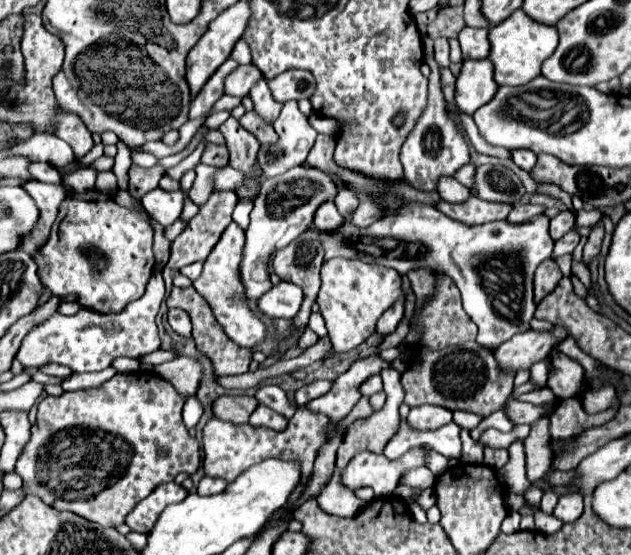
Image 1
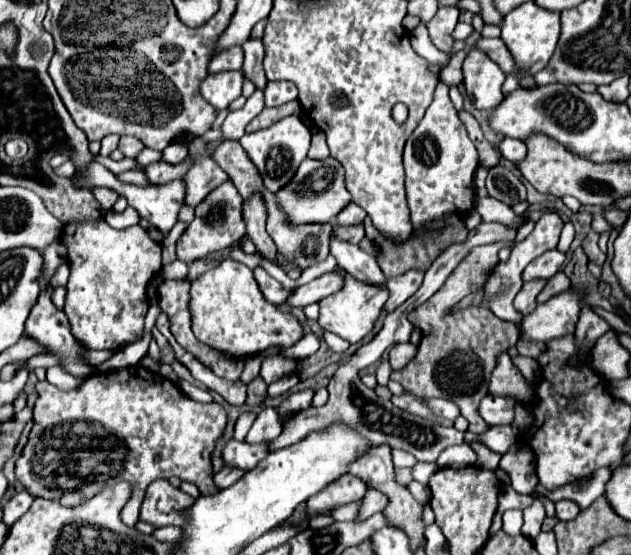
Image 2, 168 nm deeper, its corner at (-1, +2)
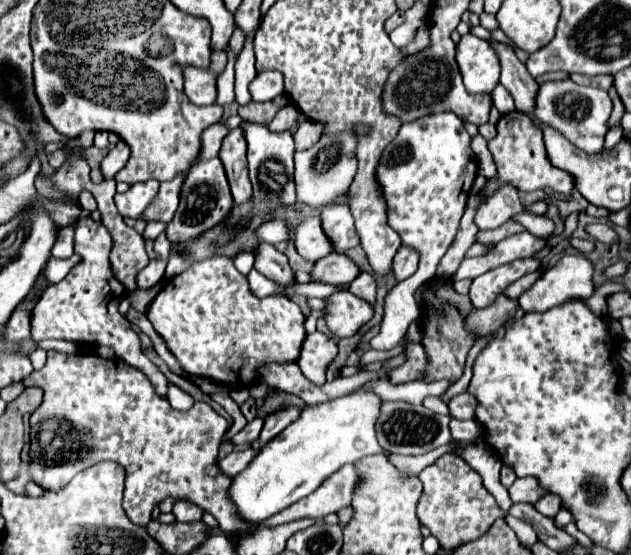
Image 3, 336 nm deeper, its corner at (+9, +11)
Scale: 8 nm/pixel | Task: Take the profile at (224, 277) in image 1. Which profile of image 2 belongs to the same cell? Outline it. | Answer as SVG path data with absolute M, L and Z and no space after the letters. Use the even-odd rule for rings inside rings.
M234 259L222 261L220 267L192 281L190 317L192 331L198 341L234 359L246 359L270 347L288 349L304 337L304 329L298 319L292 313L284 313L276 305L268 303L258 289L252 269Z

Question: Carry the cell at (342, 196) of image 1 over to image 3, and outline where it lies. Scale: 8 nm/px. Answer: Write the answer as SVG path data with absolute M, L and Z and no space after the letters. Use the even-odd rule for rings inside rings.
M332 202L322 210L324 232L332 236L332 244L336 252L354 248L360 244L358 232L354 228L354 218L346 202Z

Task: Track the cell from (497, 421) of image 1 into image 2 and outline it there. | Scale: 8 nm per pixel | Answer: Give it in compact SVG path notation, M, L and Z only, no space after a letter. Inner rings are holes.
M500 425L500 427L490 427L488 431L484 431L480 435L480 441L488 449L504 455L512 447L512 443L516 443L516 435L514 435L510 425Z

